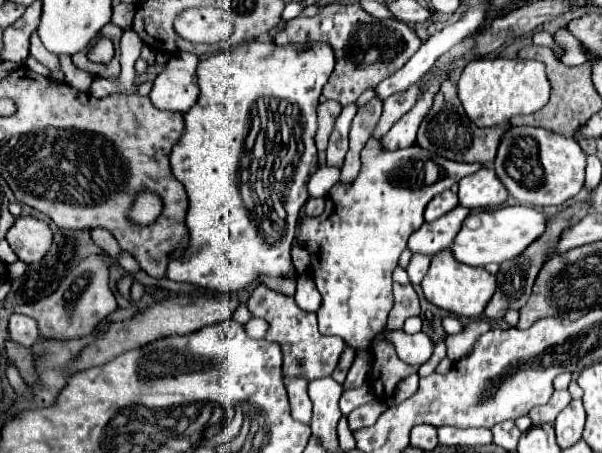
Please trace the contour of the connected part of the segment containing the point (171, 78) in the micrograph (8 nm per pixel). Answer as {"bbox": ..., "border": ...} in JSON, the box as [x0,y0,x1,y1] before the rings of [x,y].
{"bbox":[150,53,198,113],"border":[[[192,53],[172,55],[164,71],[156,77],[150,99],[158,109],[170,109],[186,113],[198,101],[198,79],[196,79],[198,57]]]}

